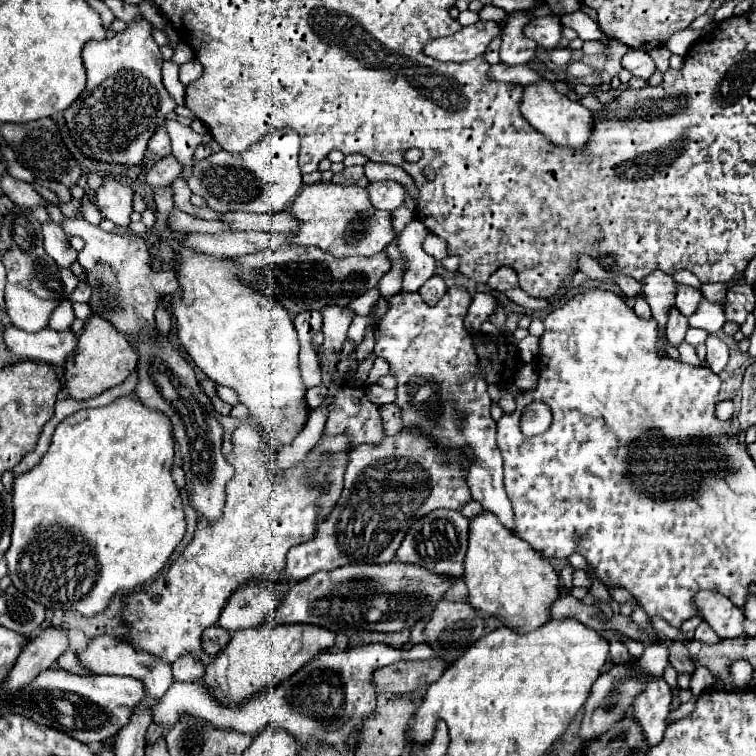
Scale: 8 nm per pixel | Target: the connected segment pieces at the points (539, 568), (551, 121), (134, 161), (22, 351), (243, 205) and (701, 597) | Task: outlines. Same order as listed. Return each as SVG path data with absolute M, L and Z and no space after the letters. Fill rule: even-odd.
M484 511L470 523L470 545L464 559L464 583L468 587L468 603L486 617L496 617L502 625L516 633L530 633L550 619L550 607L560 597L560 577L552 563L544 557L536 557L536 551L502 527L494 515Z
M540 79L536 83L524 85L522 91L522 103L520 103L520 113L522 117L534 127L538 129L546 139L550 139L554 145L558 147L566 147L566 149L580 149L592 135L592 117L590 111L578 103L568 99L566 95L558 93L552 85L552 81L548 79Z
M138 19L124 33L118 33L114 39L104 39L100 43L90 41L84 45L82 61L88 75L86 91L82 91L82 95L64 111L64 119L78 151L88 159L102 163L116 163L124 167L138 165L144 157L150 137L158 127L164 125L166 115L176 107L174 99L168 95L168 91L162 85L162 75L160 75L162 53L150 35L150 27L152 25L146 19ZM104 131L108 133L108 137L114 139L102 139Z
M14 325L4 327L4 343L6 347L26 359L46 361L56 367L64 367L64 361L74 353L78 337L70 331L52 331L42 329L36 333L22 331Z
M292 129L274 133L262 139L244 153L218 151L206 159L194 161L192 173L186 179L194 195L200 195L206 205L218 213L248 211L248 213L276 213L284 211L290 199L302 189L302 171L298 167L300 139Z
M698 591L694 597L694 607L698 611L696 615L706 621L720 639L732 639L742 633L744 613L724 595L714 591Z

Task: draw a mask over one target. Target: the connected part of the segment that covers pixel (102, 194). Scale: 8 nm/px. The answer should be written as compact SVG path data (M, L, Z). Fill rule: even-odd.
M108 177L96 191L96 205L106 219L120 227L128 227L132 213L132 187Z

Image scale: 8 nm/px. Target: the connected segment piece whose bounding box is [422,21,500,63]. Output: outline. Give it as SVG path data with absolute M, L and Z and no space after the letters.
M478 21L470 27L460 29L458 33L450 37L440 37L432 39L430 43L424 45L422 53L436 59L436 61L470 61L474 57L480 57L488 43L498 35L500 27L494 21Z

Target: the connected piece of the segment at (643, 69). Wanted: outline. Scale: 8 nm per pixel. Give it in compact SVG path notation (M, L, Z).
M628 49L628 53L622 57L622 67L626 67L634 77L642 79L648 79L656 71L656 65L646 51L634 51L634 49Z

